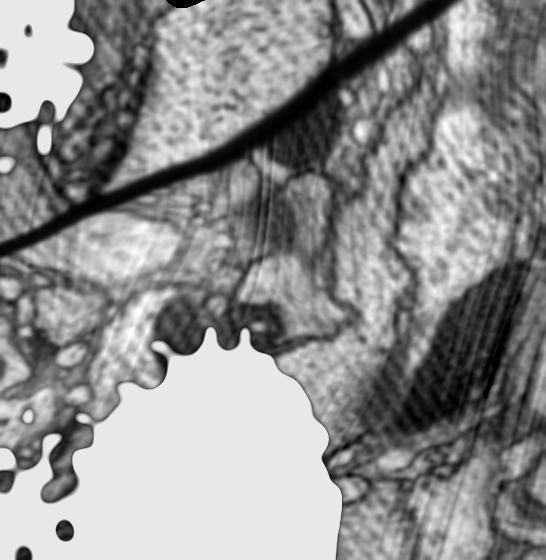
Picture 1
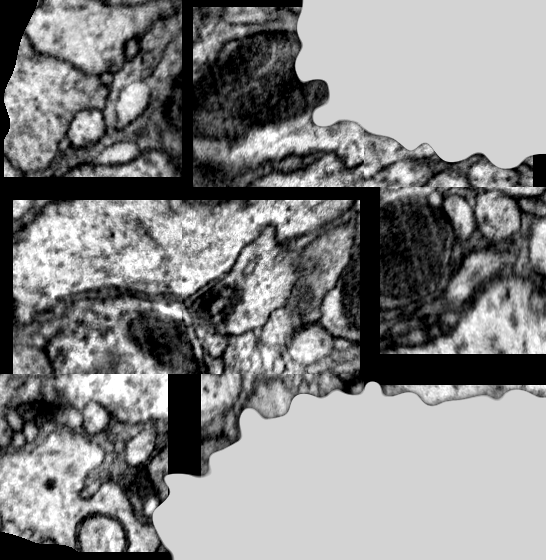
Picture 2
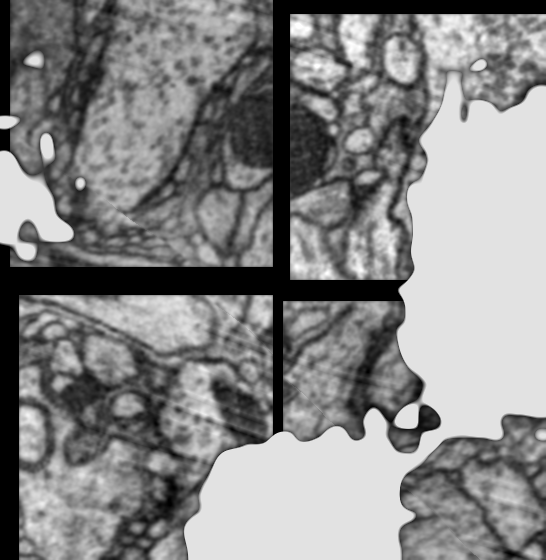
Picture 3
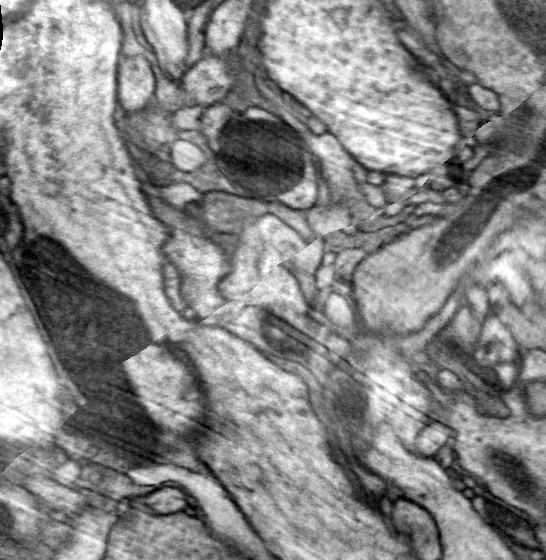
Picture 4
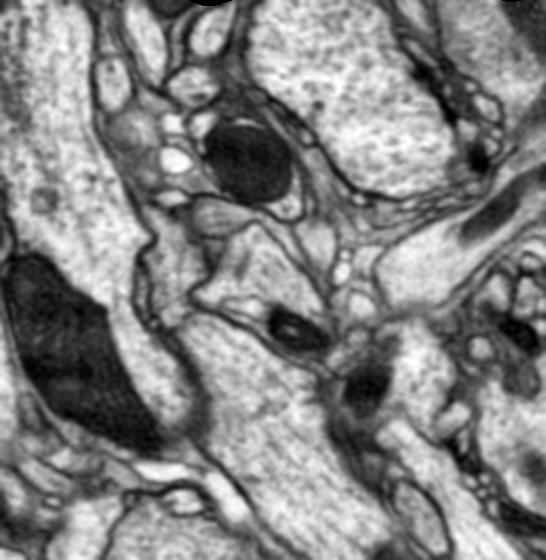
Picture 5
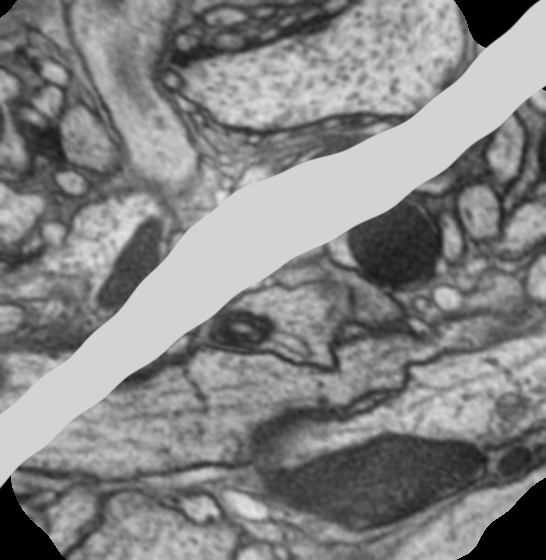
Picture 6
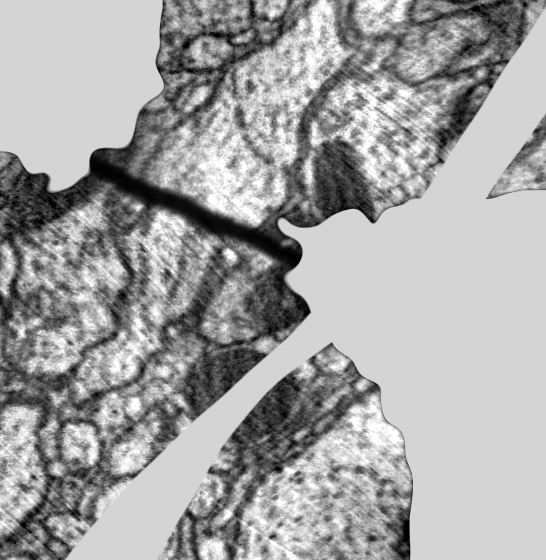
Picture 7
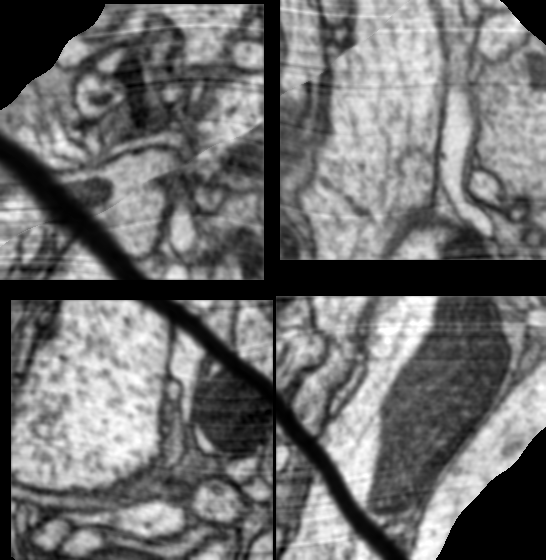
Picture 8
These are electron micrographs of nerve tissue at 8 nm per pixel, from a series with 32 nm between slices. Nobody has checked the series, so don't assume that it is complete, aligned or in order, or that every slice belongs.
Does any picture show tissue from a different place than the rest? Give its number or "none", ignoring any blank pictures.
none

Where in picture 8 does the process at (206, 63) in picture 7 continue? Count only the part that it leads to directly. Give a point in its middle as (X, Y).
(482, 185)

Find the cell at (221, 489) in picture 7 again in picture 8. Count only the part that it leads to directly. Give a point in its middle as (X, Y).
(216, 500)

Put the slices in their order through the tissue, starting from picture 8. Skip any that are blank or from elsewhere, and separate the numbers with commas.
8, 4, 5, 3, 6, 2, 1, 7

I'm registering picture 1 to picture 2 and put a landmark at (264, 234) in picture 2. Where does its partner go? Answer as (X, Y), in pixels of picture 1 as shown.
(347, 318)

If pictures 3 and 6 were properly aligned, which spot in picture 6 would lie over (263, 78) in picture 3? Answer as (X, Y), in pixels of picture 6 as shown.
(423, 197)

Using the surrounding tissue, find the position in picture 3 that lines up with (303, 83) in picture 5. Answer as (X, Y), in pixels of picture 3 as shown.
(201, 55)

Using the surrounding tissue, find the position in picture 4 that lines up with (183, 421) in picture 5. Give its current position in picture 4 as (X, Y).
(181, 425)

